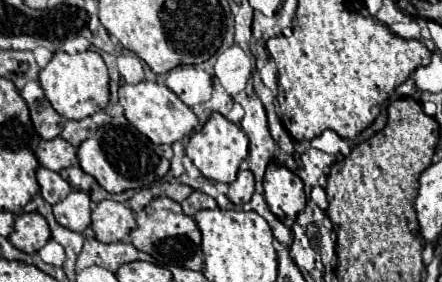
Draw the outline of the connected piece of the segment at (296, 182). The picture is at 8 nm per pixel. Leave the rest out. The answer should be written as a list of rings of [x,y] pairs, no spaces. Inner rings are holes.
[[[270,161],[264,173],[264,199],[276,217],[296,219],[306,205],[304,183],[288,167]]]

